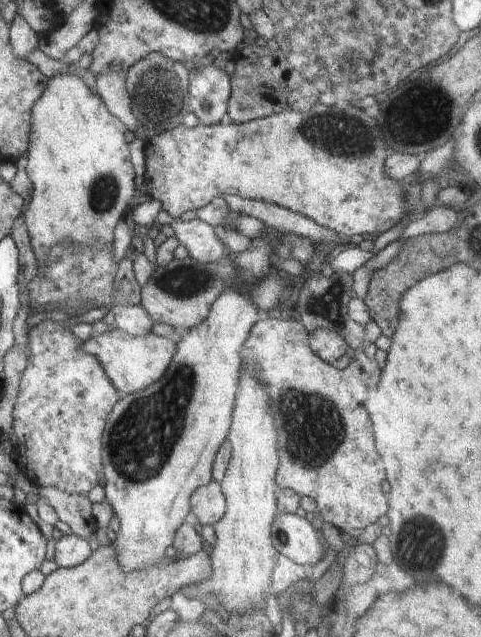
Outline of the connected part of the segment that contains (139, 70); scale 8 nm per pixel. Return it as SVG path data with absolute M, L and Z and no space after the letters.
M153 52L145 56L145 61L139 60L137 65L133 64L133 69L129 68L128 71L126 88L131 97L133 115L139 119L138 122L145 125L147 129L155 129L158 133L180 126L183 117L190 111L188 102L190 71L185 68L183 62Z

